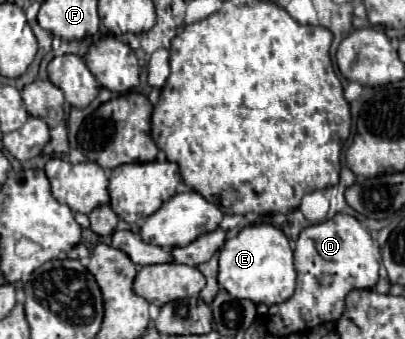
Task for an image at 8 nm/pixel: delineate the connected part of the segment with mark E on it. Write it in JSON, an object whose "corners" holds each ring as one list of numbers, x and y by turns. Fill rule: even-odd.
{"corners":[[247,226,237,236,227,240,219,250,219,284,237,300,251,300,255,304,273,306,291,298,295,290,293,250,285,234,271,226]]}

